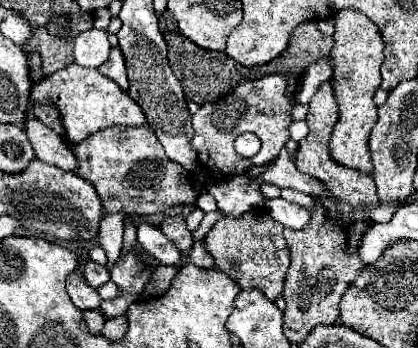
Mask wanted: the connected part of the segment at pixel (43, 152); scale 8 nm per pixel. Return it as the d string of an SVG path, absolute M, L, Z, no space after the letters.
M36 115L24 119L24 133L28 135L30 145L40 161L56 165L64 171L76 169L76 159L72 149L62 141L62 137L56 131L46 127Z

